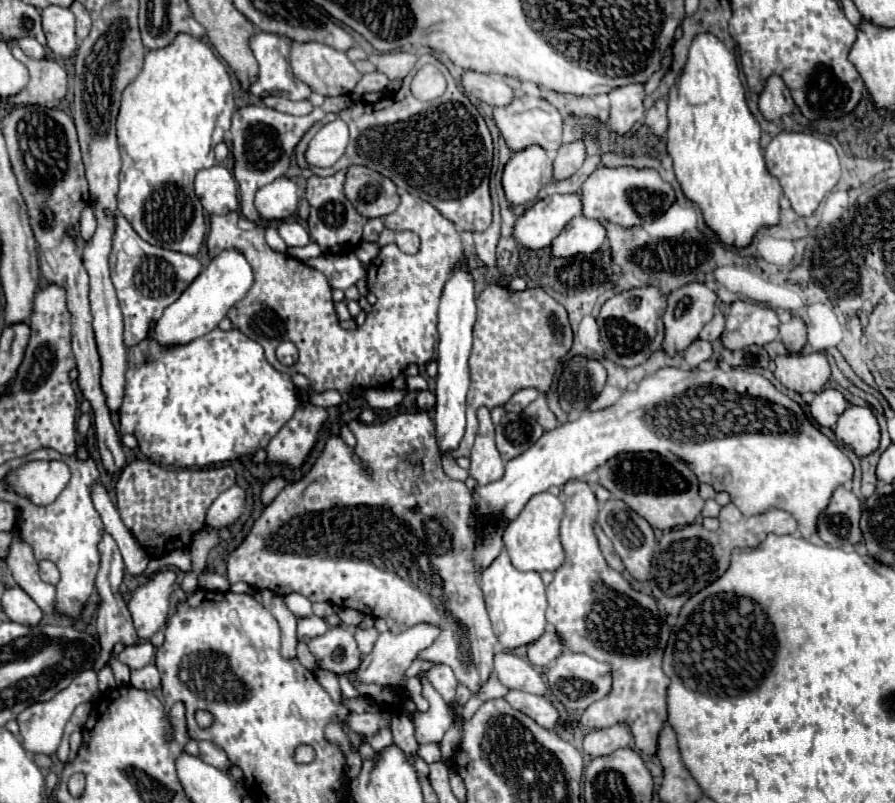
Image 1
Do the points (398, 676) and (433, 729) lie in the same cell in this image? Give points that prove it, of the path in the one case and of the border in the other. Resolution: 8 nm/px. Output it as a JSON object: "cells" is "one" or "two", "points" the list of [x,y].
{"cells":"two","points":[[415,678],[415,680],[421,683],[422,697],[429,703],[427,711],[416,709]]}

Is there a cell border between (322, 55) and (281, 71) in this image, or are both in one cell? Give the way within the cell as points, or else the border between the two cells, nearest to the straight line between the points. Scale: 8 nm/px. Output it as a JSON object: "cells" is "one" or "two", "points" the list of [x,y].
{"cells":"two","points":[[292,42],[290,55],[291,70],[301,82],[304,82],[311,88],[312,93]]}

